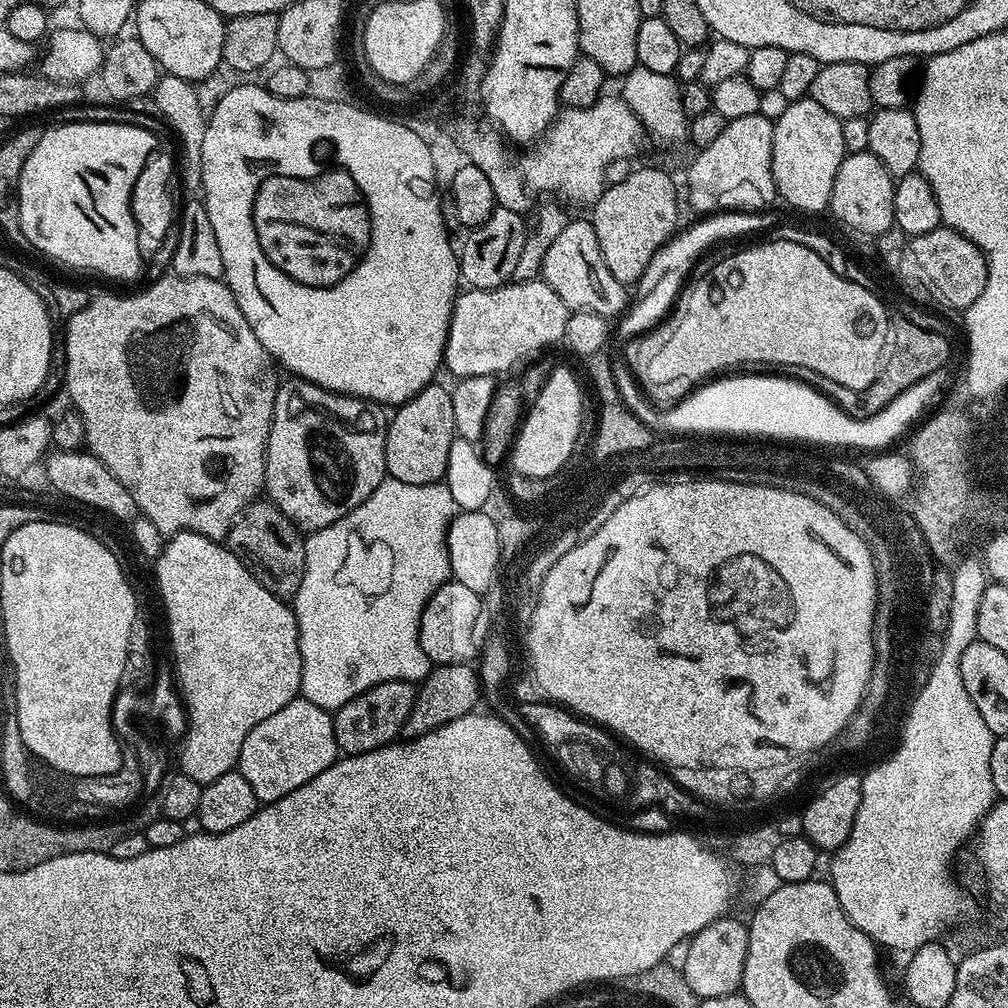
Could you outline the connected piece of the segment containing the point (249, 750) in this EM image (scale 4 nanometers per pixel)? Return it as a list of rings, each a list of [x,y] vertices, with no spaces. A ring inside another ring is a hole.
[[[303,698],[291,700],[282,710],[270,714],[270,718],[262,718],[250,734],[246,734],[246,742],[242,742],[238,771],[254,790],[260,802],[286,798],[290,790],[298,790],[298,786],[306,786],[310,778],[318,778],[322,770],[326,770],[338,758],[333,713],[314,706],[314,702]]]

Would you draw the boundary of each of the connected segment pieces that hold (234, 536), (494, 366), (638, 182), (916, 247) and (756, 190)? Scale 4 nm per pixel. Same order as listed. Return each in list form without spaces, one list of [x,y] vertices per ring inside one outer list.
[[[257,498],[236,517],[226,537],[226,546],[270,594],[292,598],[298,586],[302,586],[302,574],[306,570],[304,541],[301,529],[291,524],[276,504],[267,498]]]
[[[542,278],[509,282],[500,288],[468,288],[456,297],[456,304],[452,307],[452,321],[444,347],[445,369],[453,372],[453,377],[466,376],[496,376],[507,368],[515,366],[519,360],[548,348],[551,344],[560,344],[566,334],[566,322],[570,310],[558,294]]]
[[[633,167],[630,178],[617,184],[609,184],[591,205],[590,219],[594,234],[598,234],[598,246],[606,266],[618,282],[634,286],[642,278],[650,258],[677,231],[676,219],[680,216],[682,200],[676,197],[676,184],[668,172],[660,168]]]
[[[941,226],[930,230],[926,234],[918,234],[907,241],[907,255],[912,255],[916,268],[921,272],[923,283],[927,285],[929,293],[940,304],[948,308],[966,310],[982,294],[988,277],[988,263],[984,252],[972,240],[952,228]]]
[[[759,114],[727,121],[722,134],[718,134],[718,139],[710,142],[710,146],[699,149],[688,168],[687,207],[689,204],[694,211],[700,212],[696,214],[728,214],[733,210],[764,210],[760,208],[777,203],[778,193],[772,173],[772,126],[773,121]]]

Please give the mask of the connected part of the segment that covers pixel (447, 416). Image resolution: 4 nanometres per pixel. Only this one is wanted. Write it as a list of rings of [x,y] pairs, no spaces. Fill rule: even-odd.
[[[440,382],[426,385],[414,398],[391,413],[386,434],[388,476],[414,486],[441,483],[448,475],[450,446],[457,439],[451,391],[443,388]]]

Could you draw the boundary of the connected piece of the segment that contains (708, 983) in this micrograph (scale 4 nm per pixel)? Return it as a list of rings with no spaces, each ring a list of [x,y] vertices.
[[[725,914],[710,922],[710,926],[698,930],[687,941],[686,947],[688,953],[683,976],[700,1000],[730,996],[741,991],[748,949],[748,925],[743,919],[735,920],[732,914]]]

